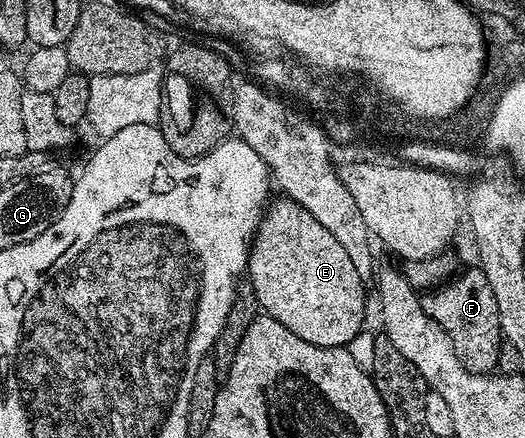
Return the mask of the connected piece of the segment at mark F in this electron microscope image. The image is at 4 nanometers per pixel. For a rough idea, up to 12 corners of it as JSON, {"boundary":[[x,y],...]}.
{"boundary":[[472,267],[422,294],[474,373],[499,364],[497,298]]}

